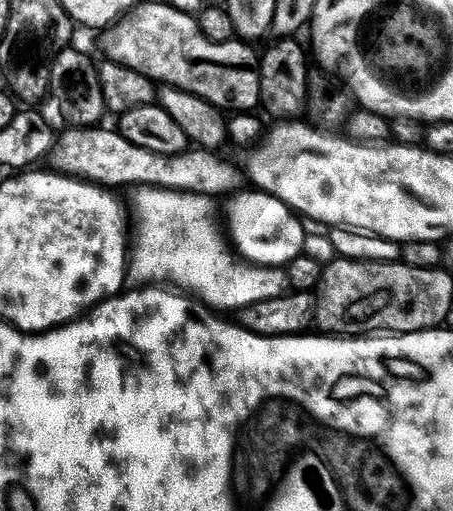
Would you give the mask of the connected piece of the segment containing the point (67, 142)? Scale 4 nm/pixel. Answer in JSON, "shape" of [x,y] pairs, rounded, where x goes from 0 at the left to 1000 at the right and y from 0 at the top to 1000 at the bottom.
{"shape":[[[227,249],[150,250],[119,278],[104,305],[110,333],[124,341],[177,348],[232,366],[245,362],[355,364],[371,372],[415,374],[455,386],[530,376],[545,358],[543,341],[468,294],[422,292],[402,303],[364,305],[325,299],[289,284],[265,258],[232,256]]]}

